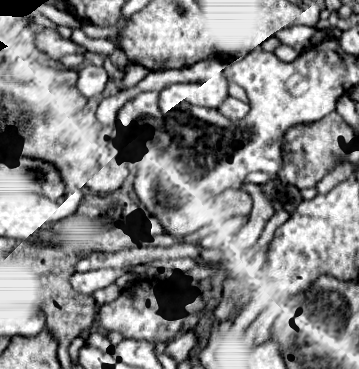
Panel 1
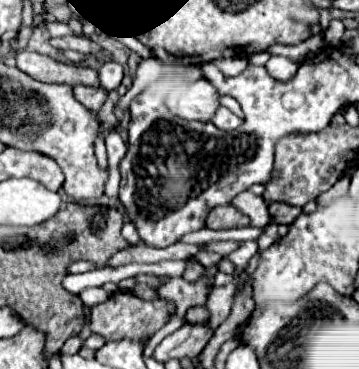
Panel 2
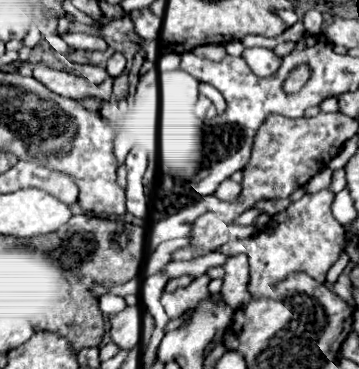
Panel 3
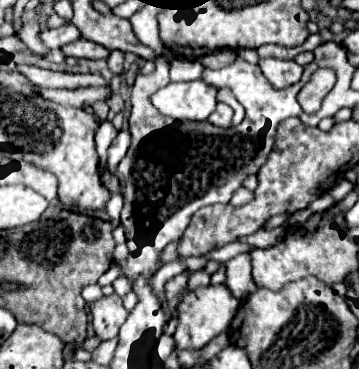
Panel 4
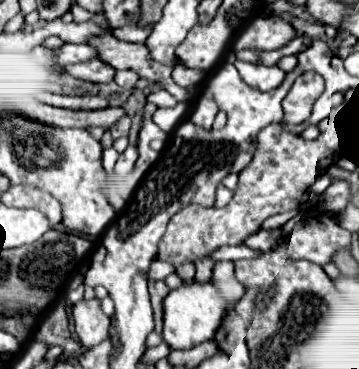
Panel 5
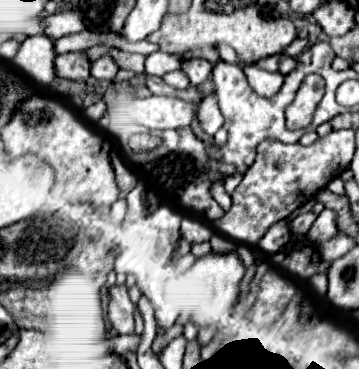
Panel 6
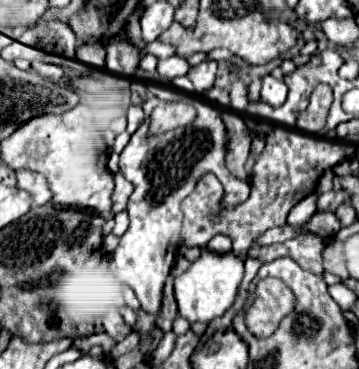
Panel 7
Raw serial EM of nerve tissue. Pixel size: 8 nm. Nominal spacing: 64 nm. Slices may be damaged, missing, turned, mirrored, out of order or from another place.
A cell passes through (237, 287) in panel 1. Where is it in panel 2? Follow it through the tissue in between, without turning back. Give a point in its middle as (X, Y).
(198, 315)

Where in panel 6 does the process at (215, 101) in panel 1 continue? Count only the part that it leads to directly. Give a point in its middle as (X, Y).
(153, 113)

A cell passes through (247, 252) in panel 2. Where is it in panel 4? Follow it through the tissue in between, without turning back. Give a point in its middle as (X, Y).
(239, 270)

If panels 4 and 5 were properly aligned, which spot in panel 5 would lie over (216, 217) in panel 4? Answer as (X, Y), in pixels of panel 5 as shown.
(199, 221)

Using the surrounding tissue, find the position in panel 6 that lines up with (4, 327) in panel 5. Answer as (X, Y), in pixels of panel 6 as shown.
(5, 300)

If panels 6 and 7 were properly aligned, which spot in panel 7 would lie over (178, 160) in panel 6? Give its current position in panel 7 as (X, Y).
(200, 131)

